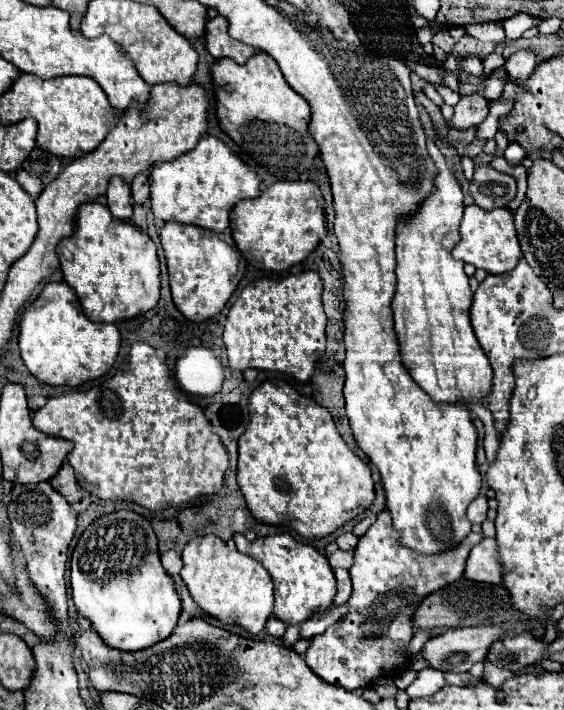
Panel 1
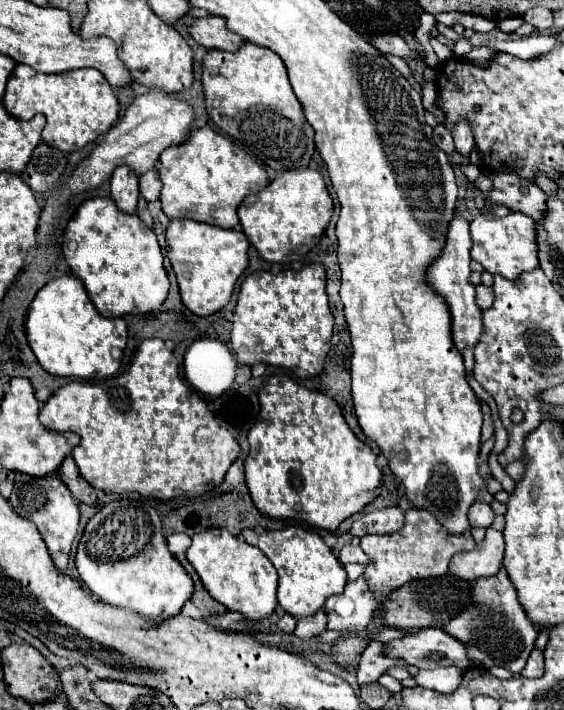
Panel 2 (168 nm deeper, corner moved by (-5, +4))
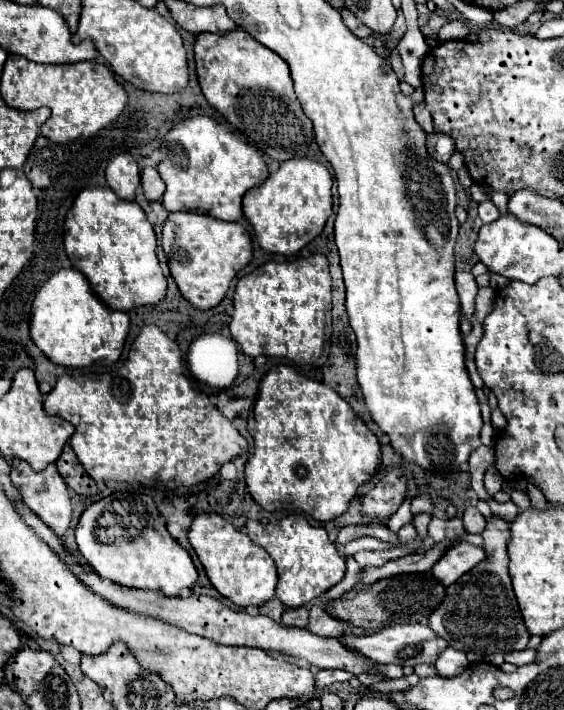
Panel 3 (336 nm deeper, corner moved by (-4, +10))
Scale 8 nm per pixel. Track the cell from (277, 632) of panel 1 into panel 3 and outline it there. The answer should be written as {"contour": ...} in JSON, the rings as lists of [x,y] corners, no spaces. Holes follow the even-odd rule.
{"contour":[[[286,608],[282,614],[282,624],[284,626],[296,626],[296,628],[306,628],[308,626],[308,608]]]}

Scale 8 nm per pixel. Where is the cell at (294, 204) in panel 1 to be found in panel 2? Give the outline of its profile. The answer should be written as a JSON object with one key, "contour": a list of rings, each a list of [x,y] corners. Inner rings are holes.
{"contour":[[[291,170],[277,176],[255,198],[239,206],[239,220],[247,240],[257,248],[259,256],[267,262],[289,264],[301,254],[315,248],[331,222],[333,200],[327,192],[323,176],[317,170]]]}

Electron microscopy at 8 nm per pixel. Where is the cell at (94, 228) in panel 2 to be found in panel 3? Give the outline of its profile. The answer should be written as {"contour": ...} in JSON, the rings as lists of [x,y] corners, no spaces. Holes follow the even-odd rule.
{"contour":[[[108,186],[86,188],[82,194],[76,196],[72,208],[68,210],[64,232],[66,232],[64,250],[66,250],[68,258],[72,260],[74,268],[80,270],[88,278],[94,294],[108,308],[128,312],[138,306],[156,304],[164,298],[166,278],[164,278],[158,258],[156,258],[156,234],[154,234],[152,224],[146,218],[146,212],[134,200],[118,198]]]}

